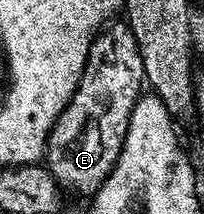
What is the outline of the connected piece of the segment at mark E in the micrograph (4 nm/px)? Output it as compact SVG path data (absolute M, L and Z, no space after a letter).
M127 26L113 28L110 32L102 31L89 47L85 69L79 78L77 89L73 92L73 97L59 114L53 129L49 132L49 137L45 140L44 163L62 189L74 188L77 192L92 194L104 182L107 174L113 169L113 164L119 158L121 147L125 144L129 119L133 113L133 107L137 105L142 95L141 84L143 88L145 83L143 58L137 49L135 34L131 34Z

